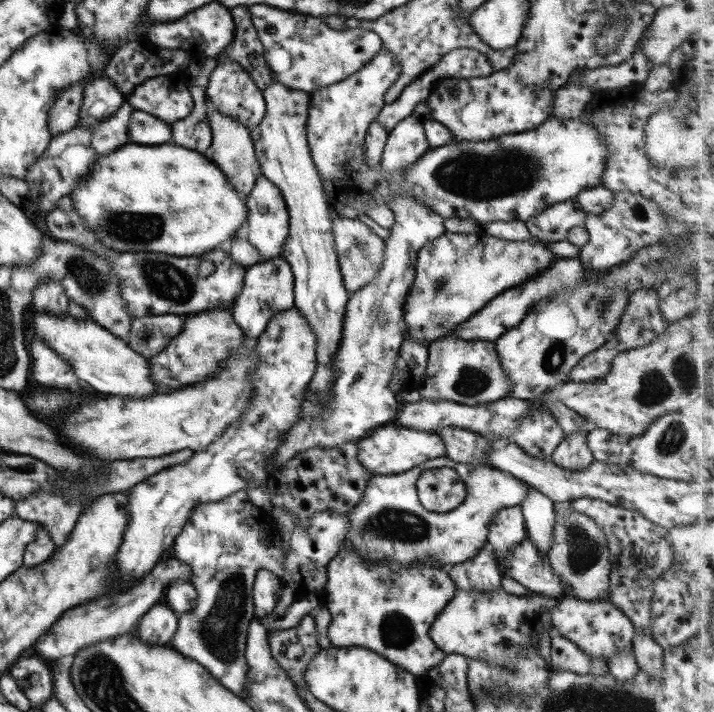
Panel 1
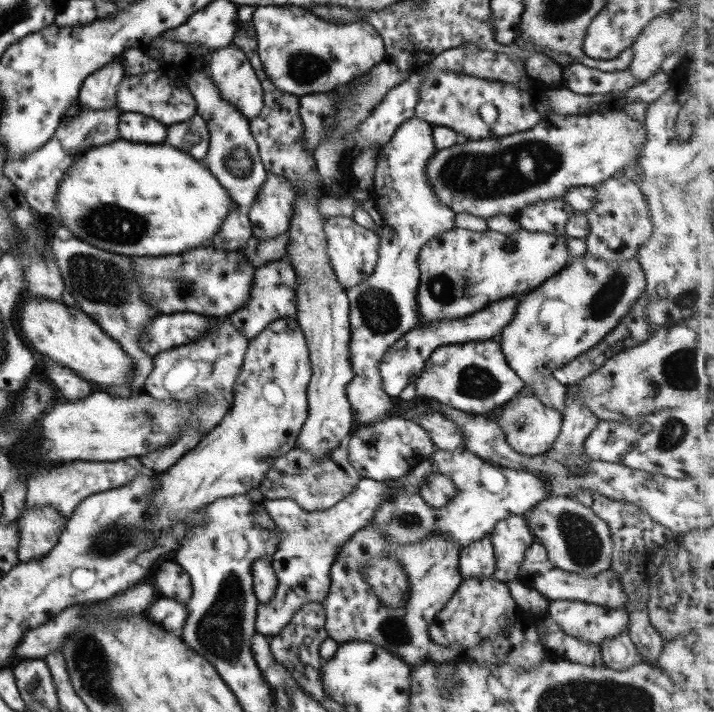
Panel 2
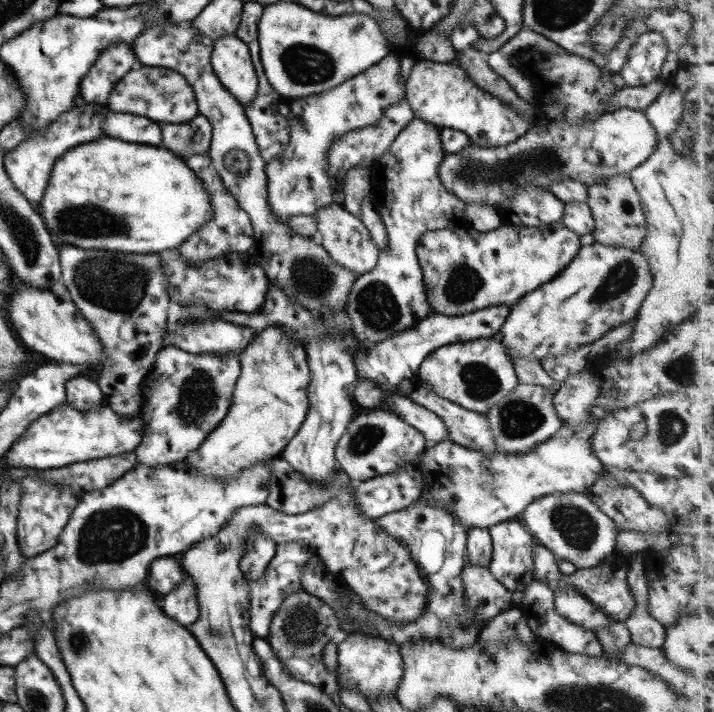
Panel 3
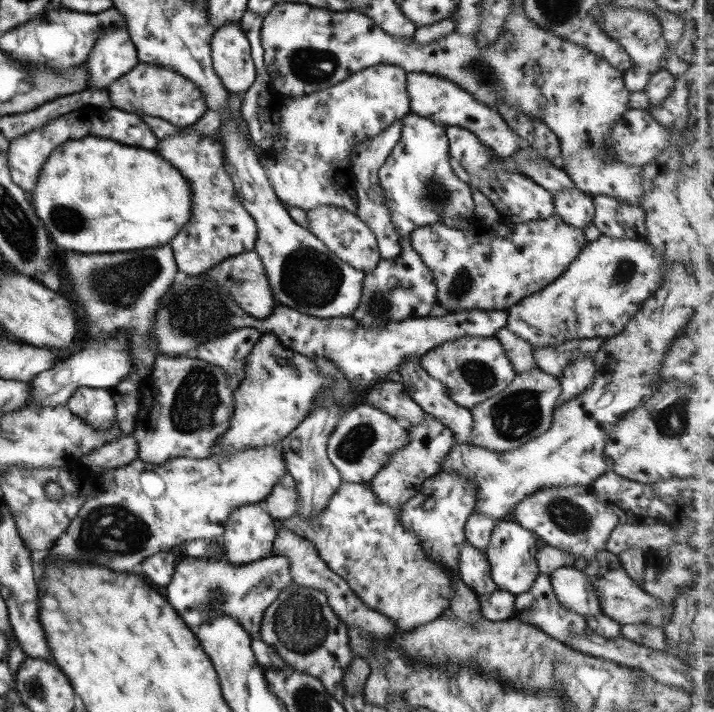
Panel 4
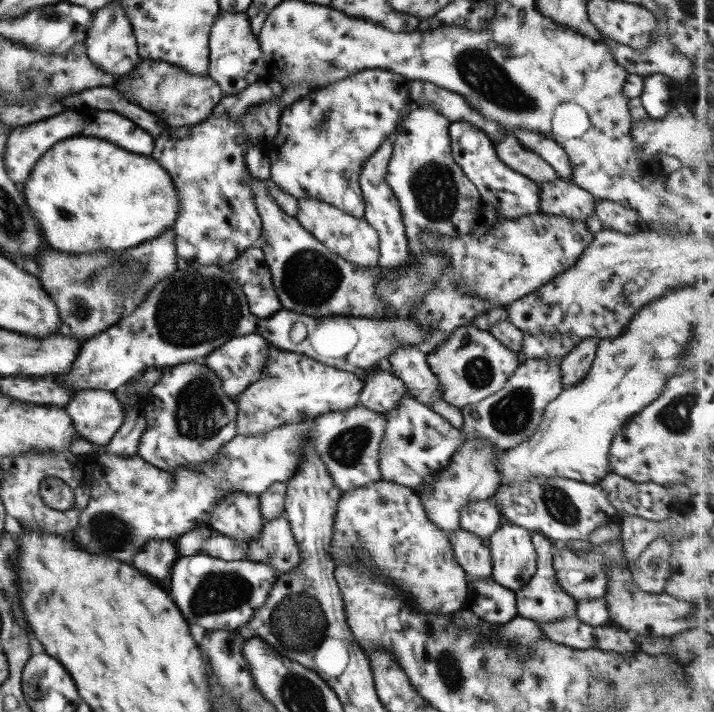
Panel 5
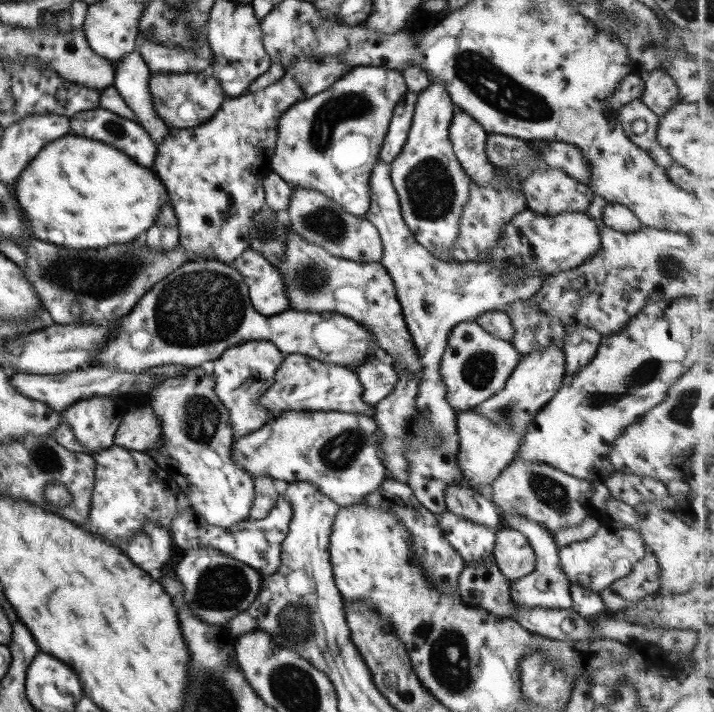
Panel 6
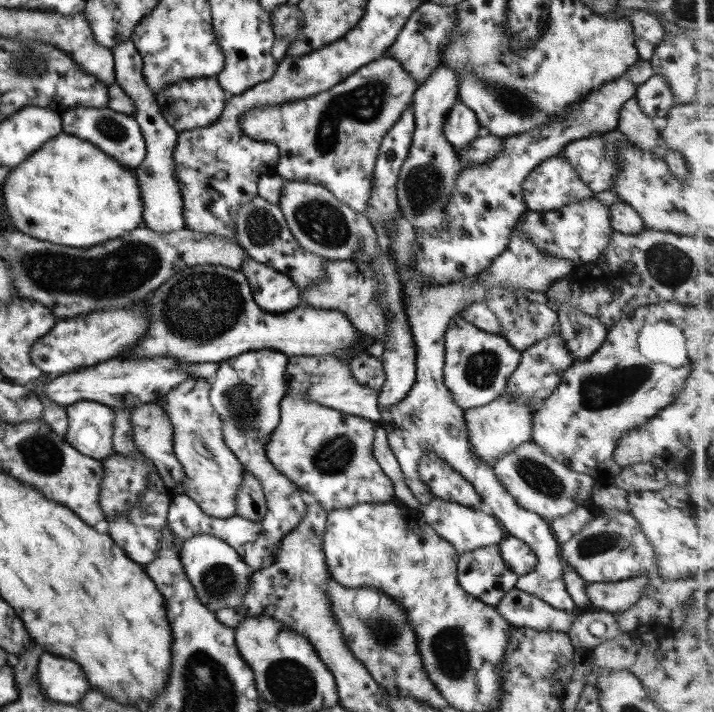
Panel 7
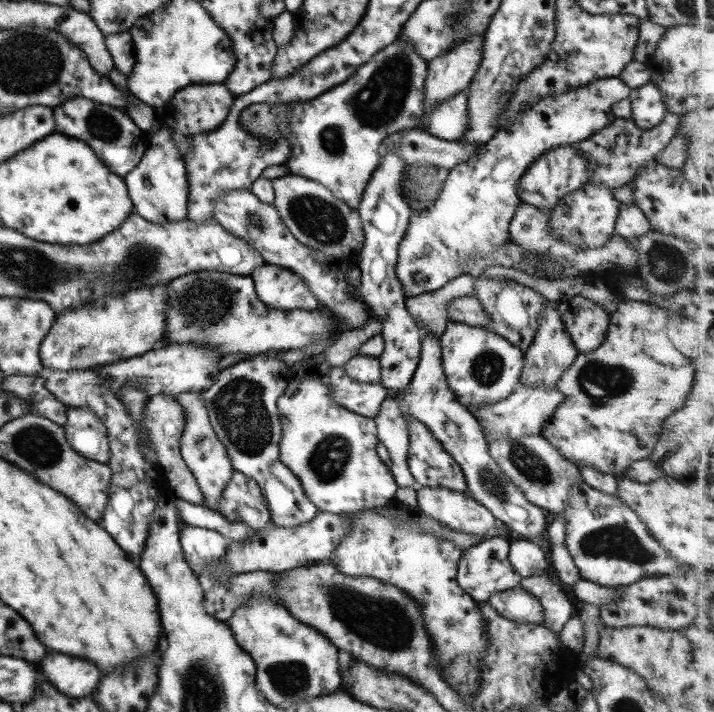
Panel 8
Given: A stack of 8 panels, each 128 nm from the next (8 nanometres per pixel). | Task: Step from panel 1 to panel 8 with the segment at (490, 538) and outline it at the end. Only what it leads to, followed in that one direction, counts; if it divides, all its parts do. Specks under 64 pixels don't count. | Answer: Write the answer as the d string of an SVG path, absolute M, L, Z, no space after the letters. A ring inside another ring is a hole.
M525 538L508 543L507 558L521 578L535 577L547 564L547 553Z

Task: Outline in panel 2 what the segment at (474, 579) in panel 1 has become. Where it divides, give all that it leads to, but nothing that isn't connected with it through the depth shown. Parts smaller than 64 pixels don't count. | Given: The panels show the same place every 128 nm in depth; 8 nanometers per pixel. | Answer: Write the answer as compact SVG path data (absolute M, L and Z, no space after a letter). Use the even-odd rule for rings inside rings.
M489 535L471 541L459 551L459 575L462 577L491 577L495 569L495 558Z

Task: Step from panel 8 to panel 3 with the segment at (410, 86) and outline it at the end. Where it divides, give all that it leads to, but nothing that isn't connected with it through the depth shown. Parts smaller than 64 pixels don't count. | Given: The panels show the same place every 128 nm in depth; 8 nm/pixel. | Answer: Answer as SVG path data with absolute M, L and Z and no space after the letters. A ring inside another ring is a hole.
M394 54L384 56L379 62L372 64L369 68L359 74L348 78L331 87L329 90L318 92L305 97L297 97L289 103L289 141L283 147L283 153L279 157L271 159L265 163L267 205L271 207L273 217L277 215L281 221L293 215L312 215L314 212L325 205L333 204L333 188L327 179L325 170L327 169L327 150L333 140L337 140L343 134L350 131L359 131L365 126L377 125L383 116L385 108L391 104L399 102L404 96L404 82L399 79L400 58Z

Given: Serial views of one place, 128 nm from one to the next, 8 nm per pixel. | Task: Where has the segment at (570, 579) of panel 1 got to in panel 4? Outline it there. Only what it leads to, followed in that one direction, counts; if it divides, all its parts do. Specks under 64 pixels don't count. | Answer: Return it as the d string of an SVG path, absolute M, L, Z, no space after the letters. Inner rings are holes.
M551 485L551 487L539 489L515 503L510 519L520 524L525 530L531 531L546 545L569 553L571 558L583 556L587 562L595 557L597 551L605 550L605 541L611 529L619 523L619 517L597 499L597 495L591 488L579 485Z

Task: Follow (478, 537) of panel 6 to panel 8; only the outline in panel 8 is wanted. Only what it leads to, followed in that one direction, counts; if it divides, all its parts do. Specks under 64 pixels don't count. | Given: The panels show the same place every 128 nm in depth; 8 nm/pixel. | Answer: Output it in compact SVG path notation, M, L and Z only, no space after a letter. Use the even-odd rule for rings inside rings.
M421 487L416 490L419 510L427 517L457 533L483 537L495 533L496 518L469 494L459 493L445 487Z

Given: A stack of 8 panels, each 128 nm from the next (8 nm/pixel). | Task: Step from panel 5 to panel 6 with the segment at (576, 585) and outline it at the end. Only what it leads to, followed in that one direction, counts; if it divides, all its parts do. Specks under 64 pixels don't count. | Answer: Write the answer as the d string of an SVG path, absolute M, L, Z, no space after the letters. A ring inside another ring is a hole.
M601 511L601 516L597 516L599 529L591 537L558 547L557 552L561 571L565 573L569 584L579 583L597 594L613 581L627 576L631 572L631 566L648 552L639 532L625 527L625 524L617 522L613 516L605 516L605 513L606 511Z

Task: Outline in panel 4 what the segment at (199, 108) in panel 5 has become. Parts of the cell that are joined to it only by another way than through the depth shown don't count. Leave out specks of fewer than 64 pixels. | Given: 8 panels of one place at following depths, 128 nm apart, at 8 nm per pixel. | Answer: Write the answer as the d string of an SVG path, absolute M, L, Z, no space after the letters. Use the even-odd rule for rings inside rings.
M137 63L129 72L114 79L107 88L107 94L113 108L125 112L143 112L166 120L175 127L192 126L207 110L205 97L187 78L169 68L147 63Z

